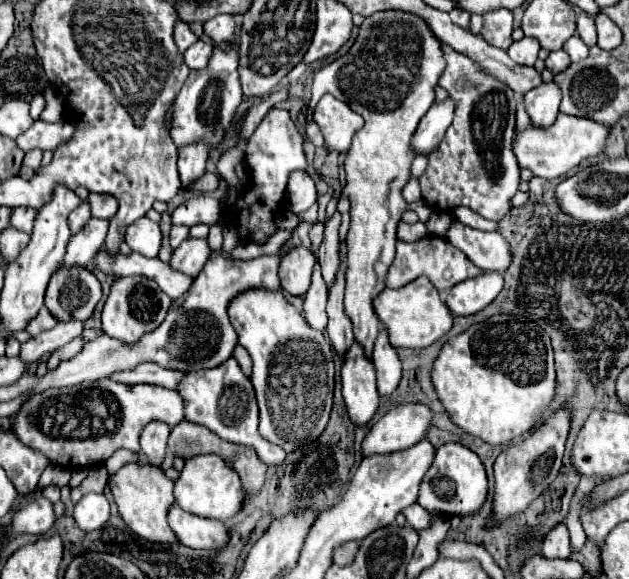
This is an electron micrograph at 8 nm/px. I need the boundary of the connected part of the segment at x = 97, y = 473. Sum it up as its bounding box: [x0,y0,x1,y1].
[70,467,108,501]

